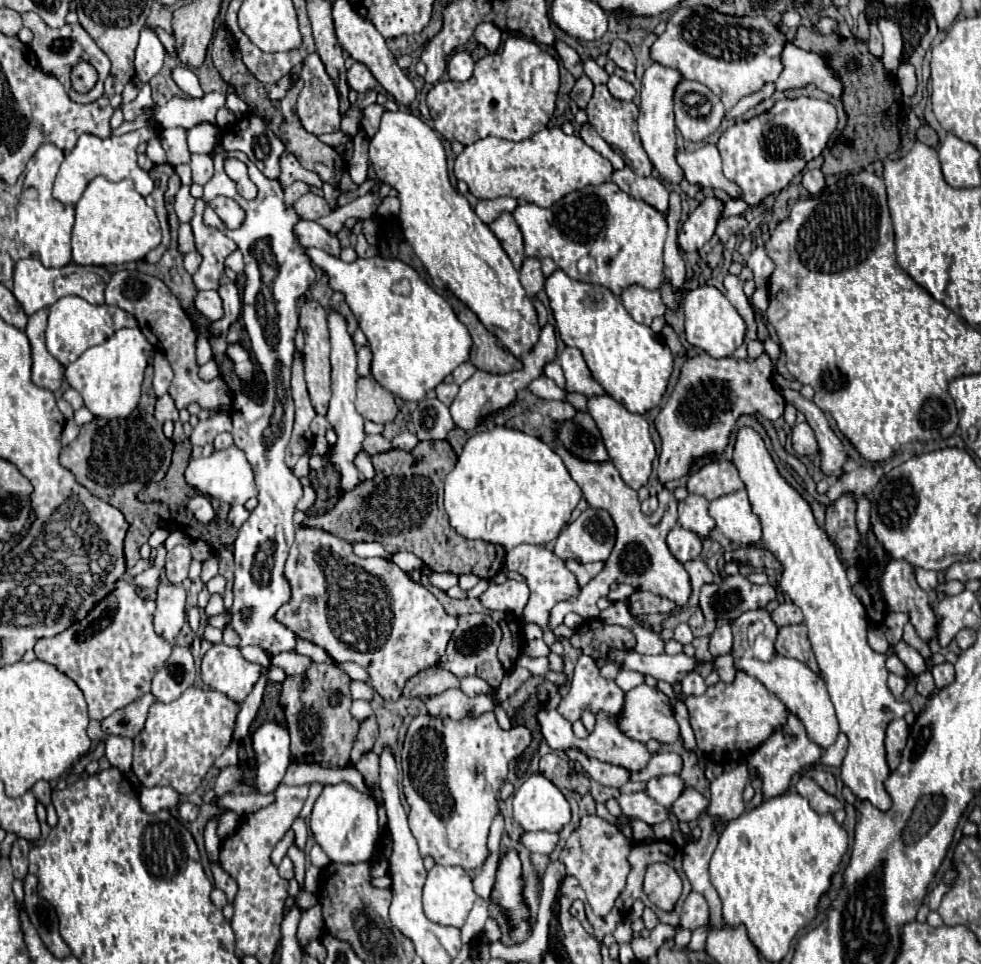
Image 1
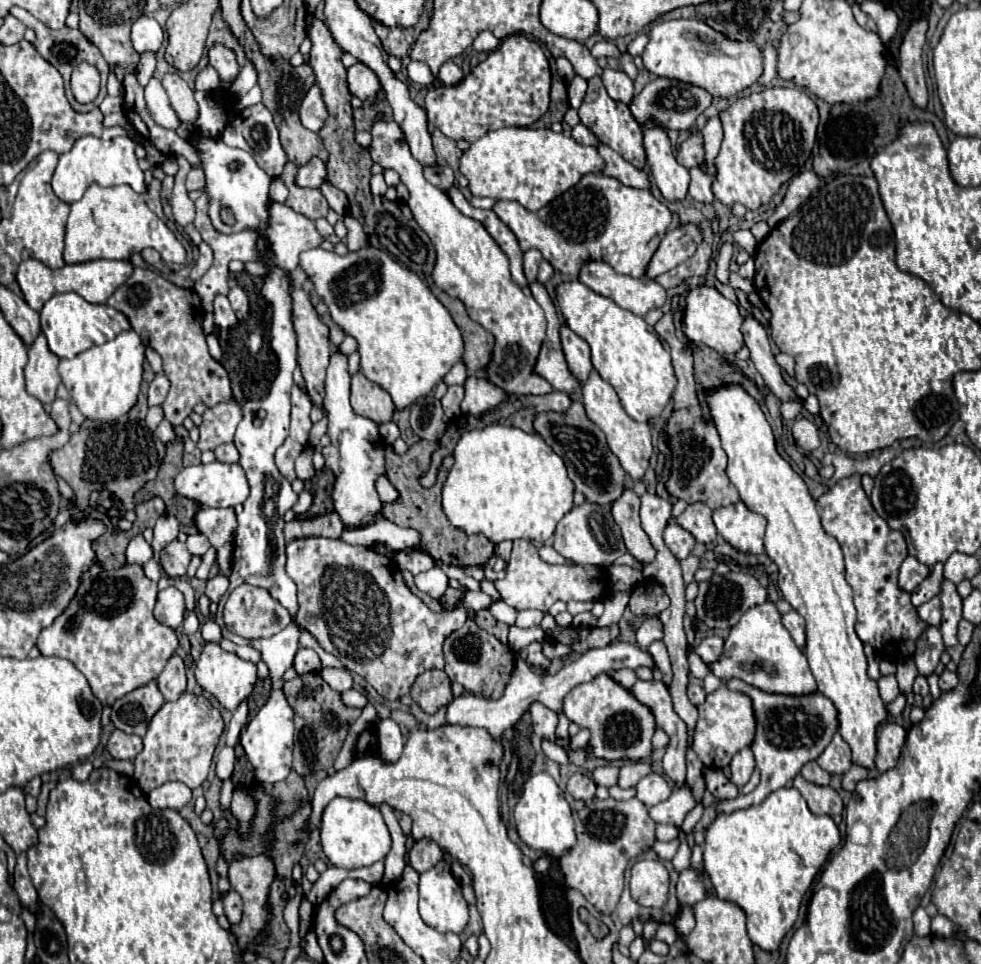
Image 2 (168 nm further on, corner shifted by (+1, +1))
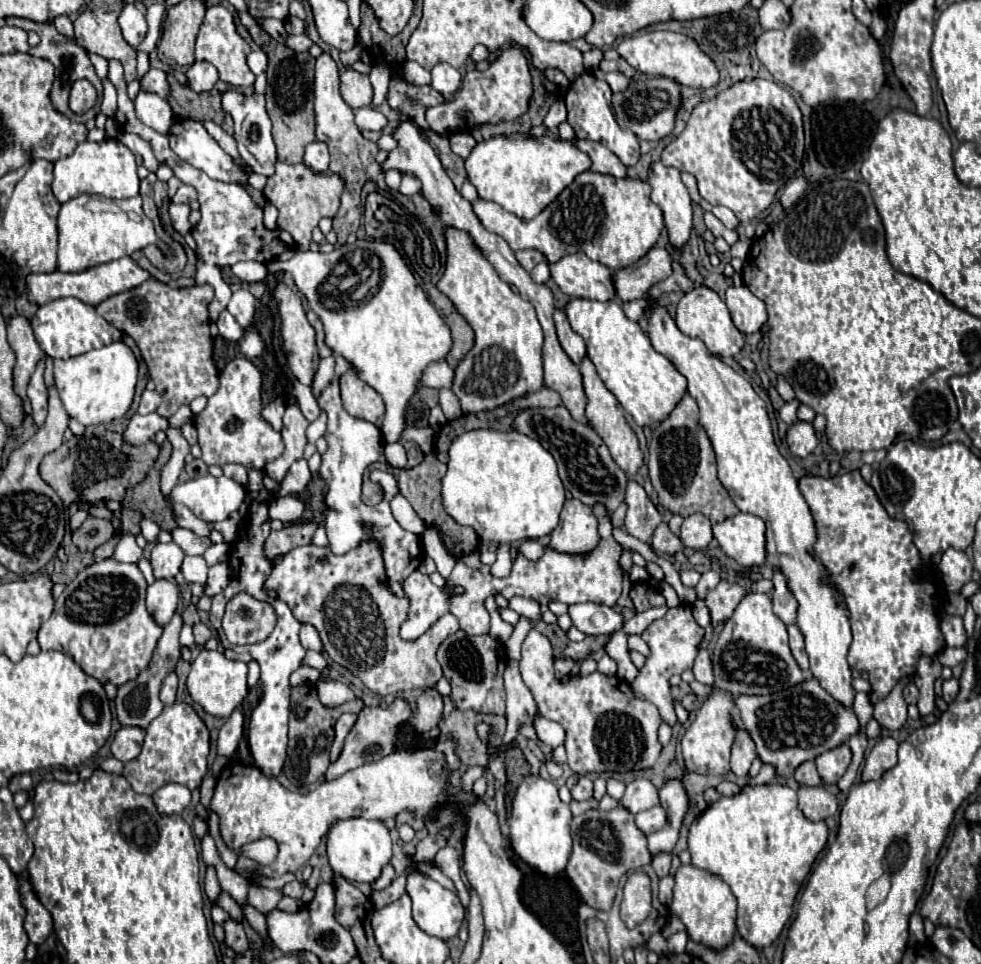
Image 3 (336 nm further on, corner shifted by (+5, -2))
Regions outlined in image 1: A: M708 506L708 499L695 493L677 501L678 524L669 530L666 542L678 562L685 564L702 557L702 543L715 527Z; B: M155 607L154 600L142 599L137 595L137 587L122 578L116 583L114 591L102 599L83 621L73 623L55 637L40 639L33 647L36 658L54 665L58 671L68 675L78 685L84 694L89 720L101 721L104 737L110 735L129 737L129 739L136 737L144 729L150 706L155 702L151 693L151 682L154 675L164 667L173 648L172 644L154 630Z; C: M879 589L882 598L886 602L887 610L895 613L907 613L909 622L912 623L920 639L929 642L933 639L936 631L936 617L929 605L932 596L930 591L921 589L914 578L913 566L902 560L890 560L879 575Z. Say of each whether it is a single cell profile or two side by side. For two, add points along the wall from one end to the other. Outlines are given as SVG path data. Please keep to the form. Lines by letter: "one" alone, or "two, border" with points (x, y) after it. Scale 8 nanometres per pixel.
A: two, border (678, 524), (691, 530), (704, 539)
B: two, border (150, 692), (145, 692), (132, 702), (114, 710), (101, 721)
C: one

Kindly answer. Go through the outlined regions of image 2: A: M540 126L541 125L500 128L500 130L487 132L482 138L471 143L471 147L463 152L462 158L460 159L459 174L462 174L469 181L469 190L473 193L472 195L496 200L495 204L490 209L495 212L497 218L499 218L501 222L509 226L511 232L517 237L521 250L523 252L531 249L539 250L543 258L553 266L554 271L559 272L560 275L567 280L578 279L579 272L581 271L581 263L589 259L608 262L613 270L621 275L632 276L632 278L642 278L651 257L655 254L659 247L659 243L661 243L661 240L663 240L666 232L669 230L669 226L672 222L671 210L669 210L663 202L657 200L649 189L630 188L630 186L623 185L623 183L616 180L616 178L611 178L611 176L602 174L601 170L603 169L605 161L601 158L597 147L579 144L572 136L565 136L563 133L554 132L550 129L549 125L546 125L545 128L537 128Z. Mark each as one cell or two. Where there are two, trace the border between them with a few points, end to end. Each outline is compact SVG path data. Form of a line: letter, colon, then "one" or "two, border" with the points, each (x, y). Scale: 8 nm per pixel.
A: two, border (600, 173), (585, 173), (574, 185), (535, 211), (527, 209), (518, 201), (496, 201)

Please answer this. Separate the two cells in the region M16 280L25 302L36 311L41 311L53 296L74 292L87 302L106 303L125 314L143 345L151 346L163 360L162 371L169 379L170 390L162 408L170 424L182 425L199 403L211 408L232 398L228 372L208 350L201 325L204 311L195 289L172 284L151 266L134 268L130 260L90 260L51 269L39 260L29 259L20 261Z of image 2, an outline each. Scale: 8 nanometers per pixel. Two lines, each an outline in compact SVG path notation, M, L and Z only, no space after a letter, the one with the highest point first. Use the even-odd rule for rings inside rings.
M29 259L20 261L16 280L27 305L33 310L41 311L44 304L53 296L70 292L92 304L106 303L118 286L123 285L133 275L133 271L134 267L130 260L90 260L79 264L66 264L60 269L51 269L39 260Z
M150 267L134 268L133 275L123 285L118 286L106 304L121 311L131 323L131 328L141 338L143 345L151 346L163 360L163 374L169 379L170 390L167 399L163 402L162 408L166 420L170 424L182 425L183 420L189 417L195 409L195 405L202 403L211 408L220 402L226 402L232 398L232 386L225 371L225 367L220 361L213 359L208 350L206 336L202 325L204 311L201 300L195 289L181 288L165 279L165 275Z

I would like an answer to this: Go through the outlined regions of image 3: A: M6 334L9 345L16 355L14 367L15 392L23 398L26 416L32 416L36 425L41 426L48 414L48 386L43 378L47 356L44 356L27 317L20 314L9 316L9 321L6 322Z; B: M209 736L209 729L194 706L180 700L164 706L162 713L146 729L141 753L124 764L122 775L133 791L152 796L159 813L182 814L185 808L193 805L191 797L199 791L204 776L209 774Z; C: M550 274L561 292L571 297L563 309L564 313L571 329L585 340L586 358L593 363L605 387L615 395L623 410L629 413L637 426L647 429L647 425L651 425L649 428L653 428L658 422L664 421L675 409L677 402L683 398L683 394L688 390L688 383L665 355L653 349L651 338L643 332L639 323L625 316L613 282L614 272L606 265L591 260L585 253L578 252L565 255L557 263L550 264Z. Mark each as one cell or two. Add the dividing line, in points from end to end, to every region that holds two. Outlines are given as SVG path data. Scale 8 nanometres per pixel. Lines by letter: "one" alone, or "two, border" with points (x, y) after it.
A: two, border (43, 356), (36, 362), (25, 389), (25, 398), (30, 405), (32, 415)
B: two, border (193, 793), (184, 784), (167, 782), (152, 796)
C: two, border (571, 298), (581, 297), (601, 301), (617, 300)

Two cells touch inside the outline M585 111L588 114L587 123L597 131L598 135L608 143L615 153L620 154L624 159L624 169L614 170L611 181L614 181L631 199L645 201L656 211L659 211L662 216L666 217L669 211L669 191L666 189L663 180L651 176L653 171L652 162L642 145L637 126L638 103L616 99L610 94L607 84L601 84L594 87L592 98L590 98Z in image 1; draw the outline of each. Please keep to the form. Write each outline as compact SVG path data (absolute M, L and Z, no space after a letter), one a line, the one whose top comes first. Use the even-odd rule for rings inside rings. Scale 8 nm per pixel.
M601 84L594 87L592 98L590 98L585 111L588 114L587 123L597 131L598 135L608 143L615 153L623 157L625 166L630 166L634 173L640 177L650 177L653 166L639 135L637 126L637 118L639 116L638 103L636 101L616 99L616 97L610 94L607 84Z
M625 166L622 170L614 170L611 181L614 181L631 199L645 201L659 211L662 216L668 215L669 191L663 180L653 176L640 177L630 166Z

